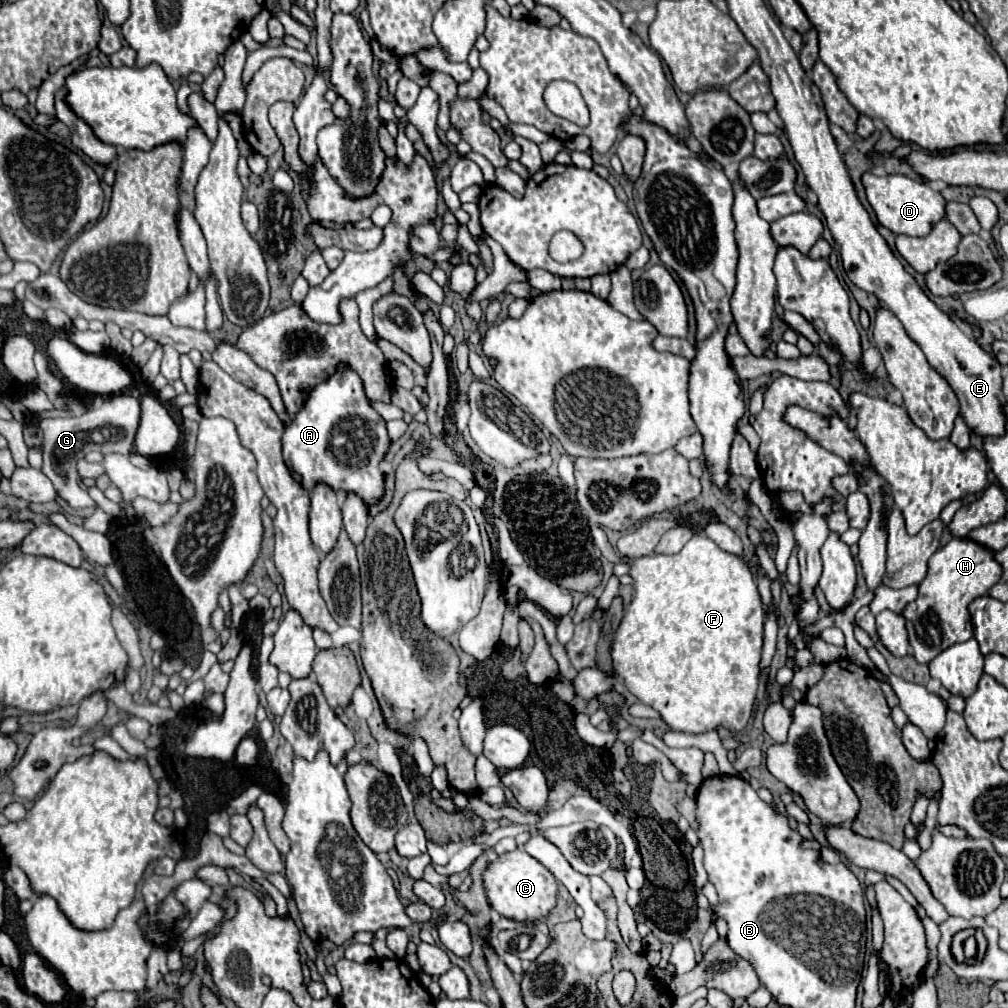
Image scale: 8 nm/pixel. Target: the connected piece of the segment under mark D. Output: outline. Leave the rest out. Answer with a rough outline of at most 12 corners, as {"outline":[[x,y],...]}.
{"outline":[[864,174],[878,222],[928,236],[946,200],[902,174]]}

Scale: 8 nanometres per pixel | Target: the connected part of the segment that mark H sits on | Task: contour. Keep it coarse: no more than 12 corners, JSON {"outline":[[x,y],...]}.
{"outline":[[970,538],[930,556],[904,608],[910,646],[928,664],[974,636],[968,604],[1002,566]]}

